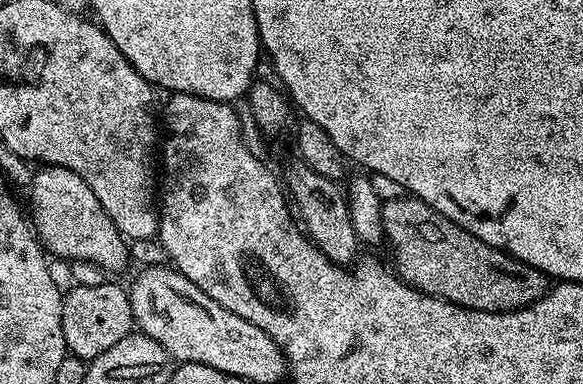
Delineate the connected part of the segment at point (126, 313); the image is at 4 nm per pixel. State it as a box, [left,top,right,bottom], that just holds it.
[61,282,135,360]

